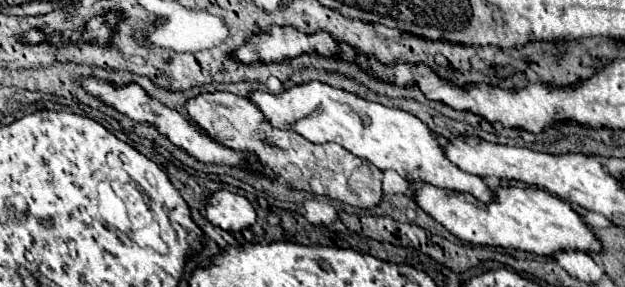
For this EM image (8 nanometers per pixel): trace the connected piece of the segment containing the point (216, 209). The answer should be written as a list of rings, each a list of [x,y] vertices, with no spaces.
[[[222,189],[206,199],[206,219],[226,231],[240,231],[256,221],[256,213],[246,197]]]

